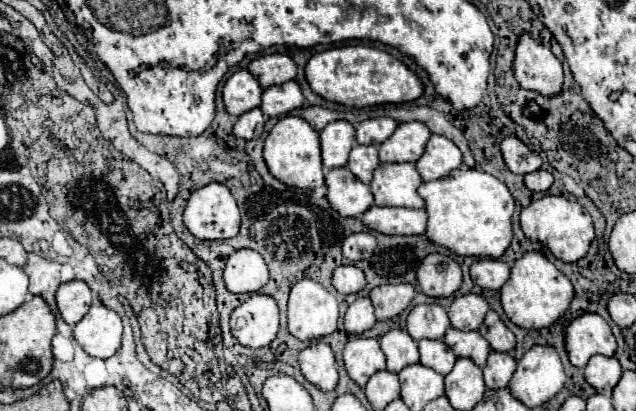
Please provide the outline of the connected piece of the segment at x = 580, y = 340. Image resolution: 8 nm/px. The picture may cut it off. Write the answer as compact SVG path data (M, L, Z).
M582 314L574 318L566 328L564 342L570 364L576 368L584 368L594 354L614 356L616 352L616 338L600 314Z

